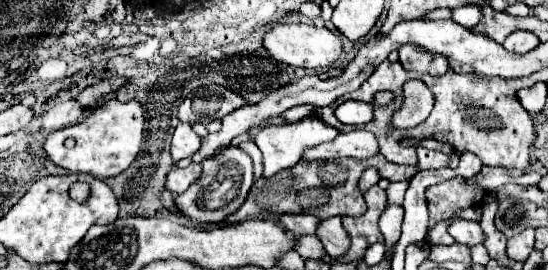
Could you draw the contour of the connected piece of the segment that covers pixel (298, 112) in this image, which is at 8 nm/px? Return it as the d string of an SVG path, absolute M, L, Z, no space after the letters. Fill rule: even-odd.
M302 105L302 107L294 107L294 109L288 109L288 111L284 111L282 113L282 117L286 119L286 123L298 123L300 119L304 119L306 115L310 115L310 111L312 111L314 107L310 107L310 105Z

